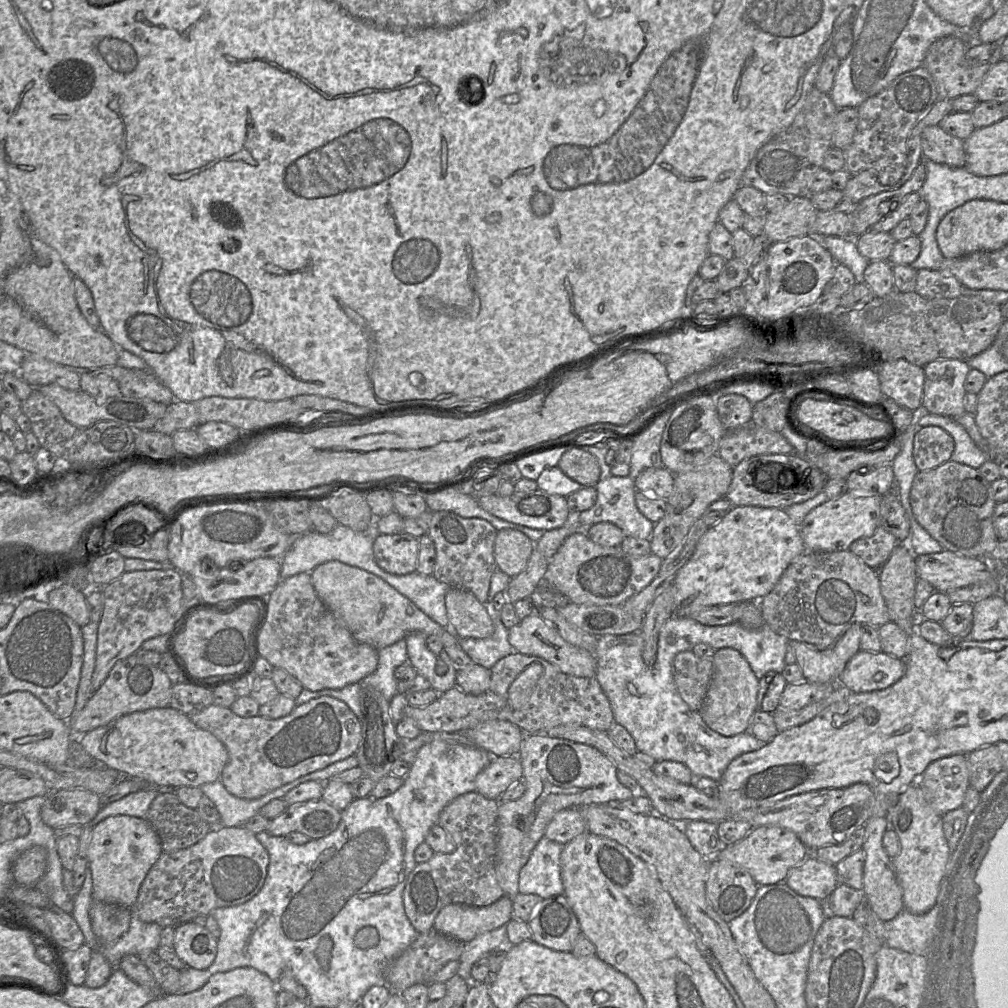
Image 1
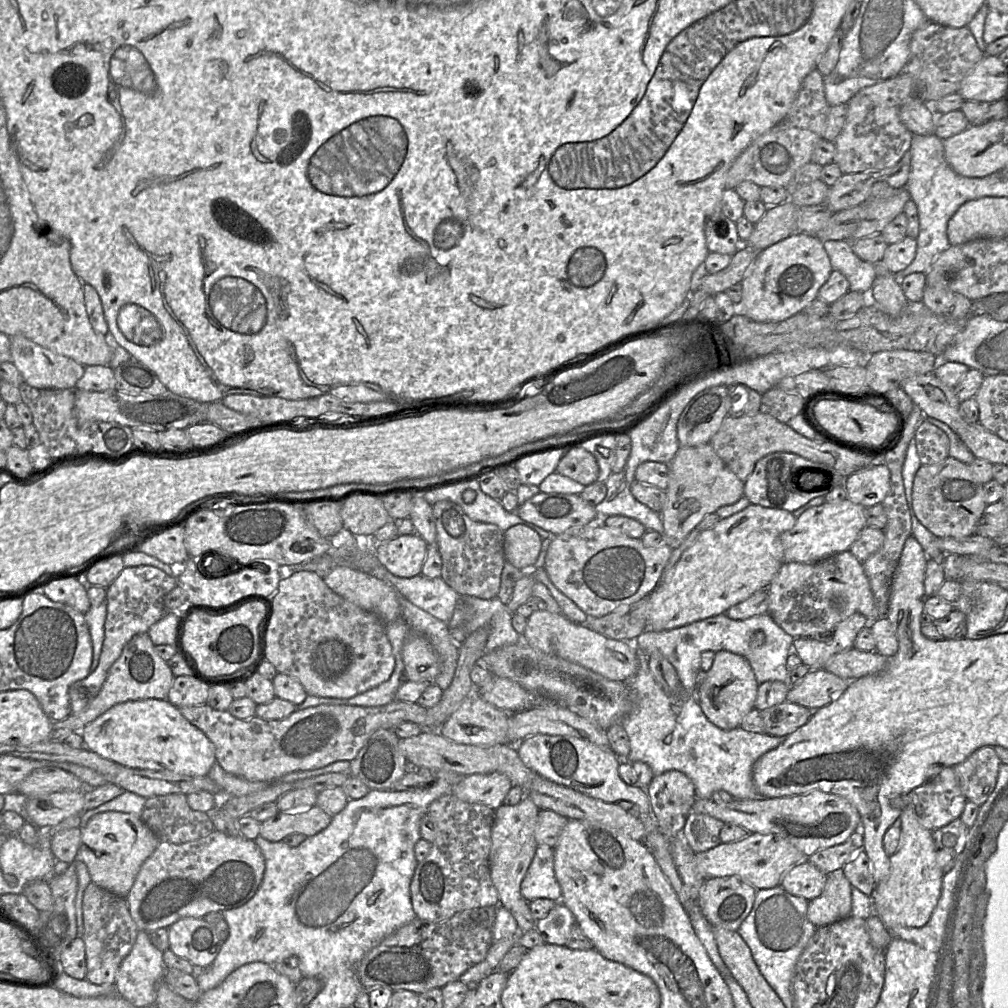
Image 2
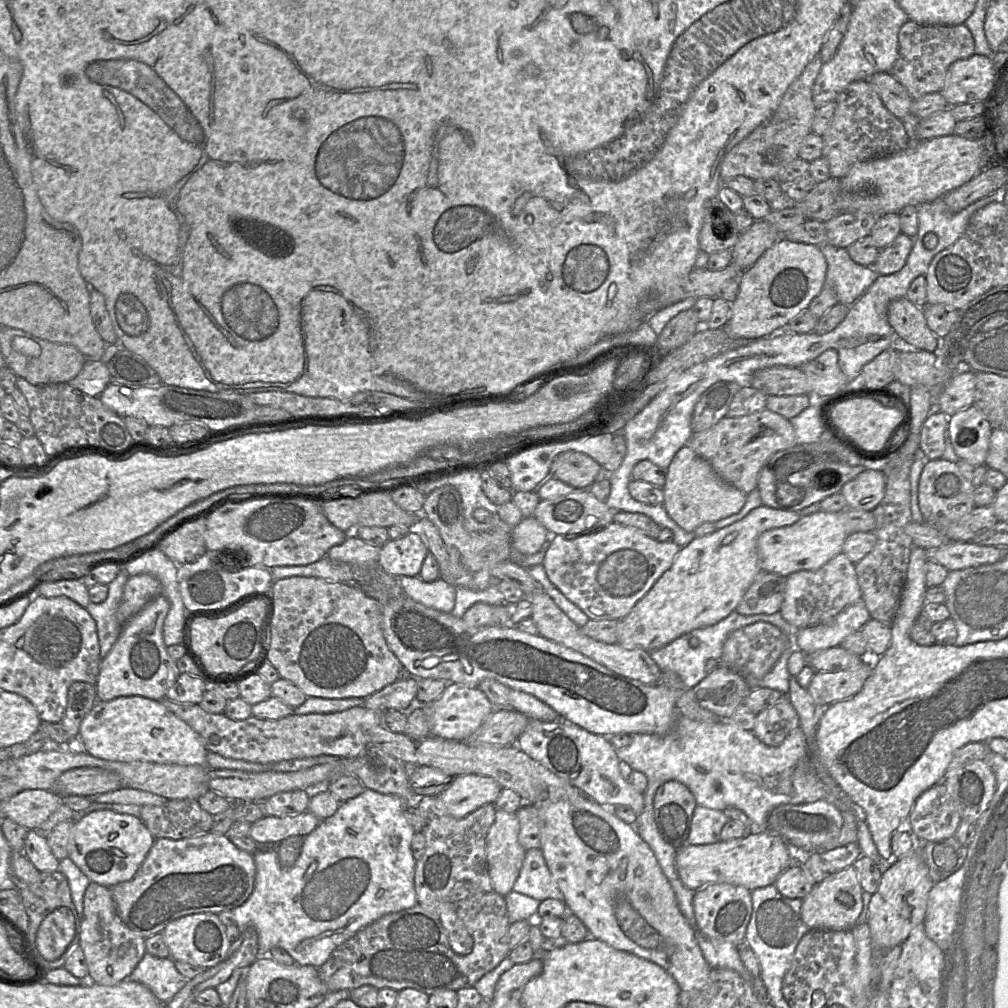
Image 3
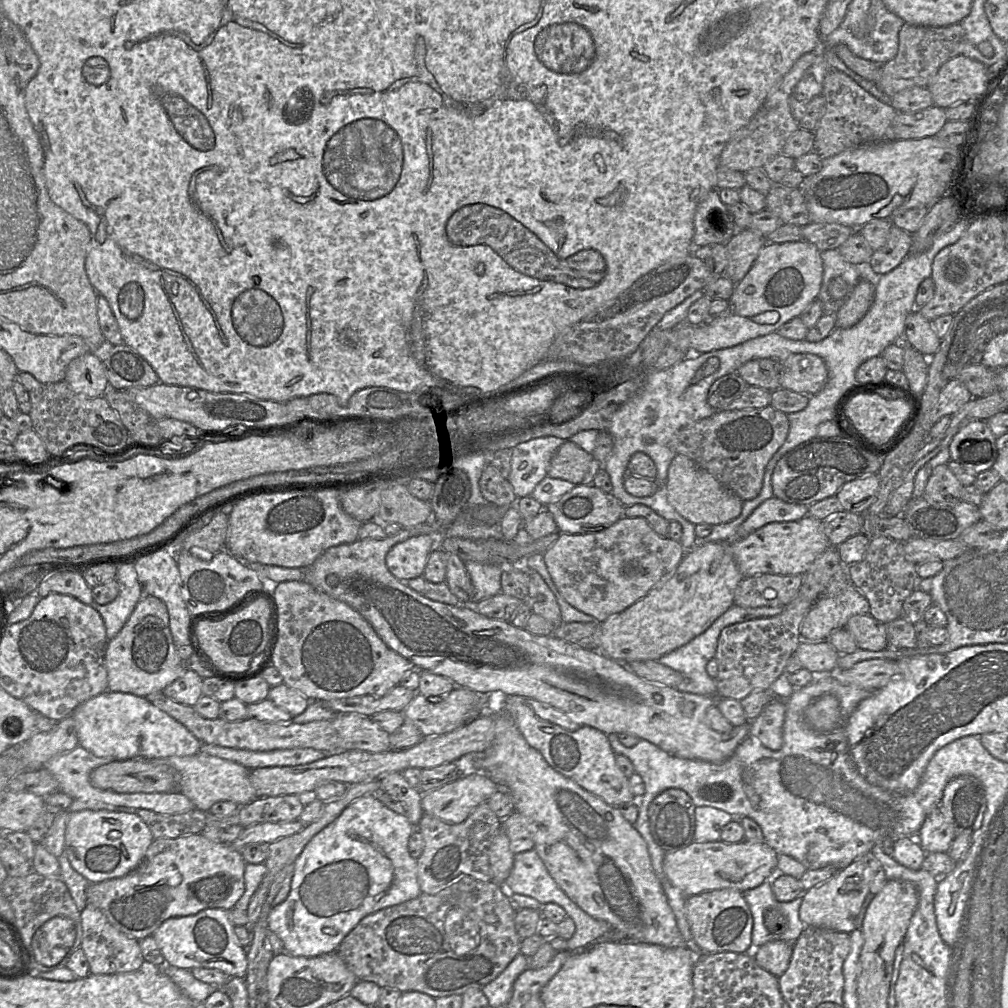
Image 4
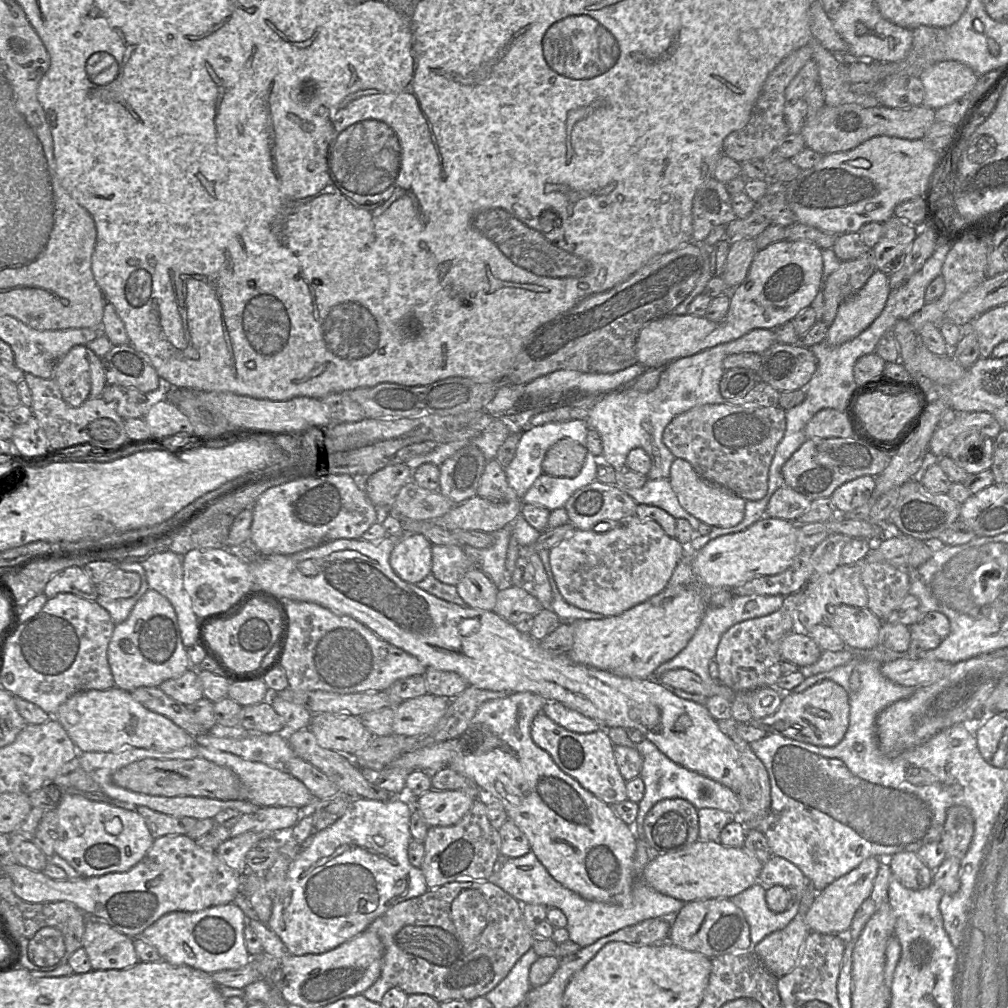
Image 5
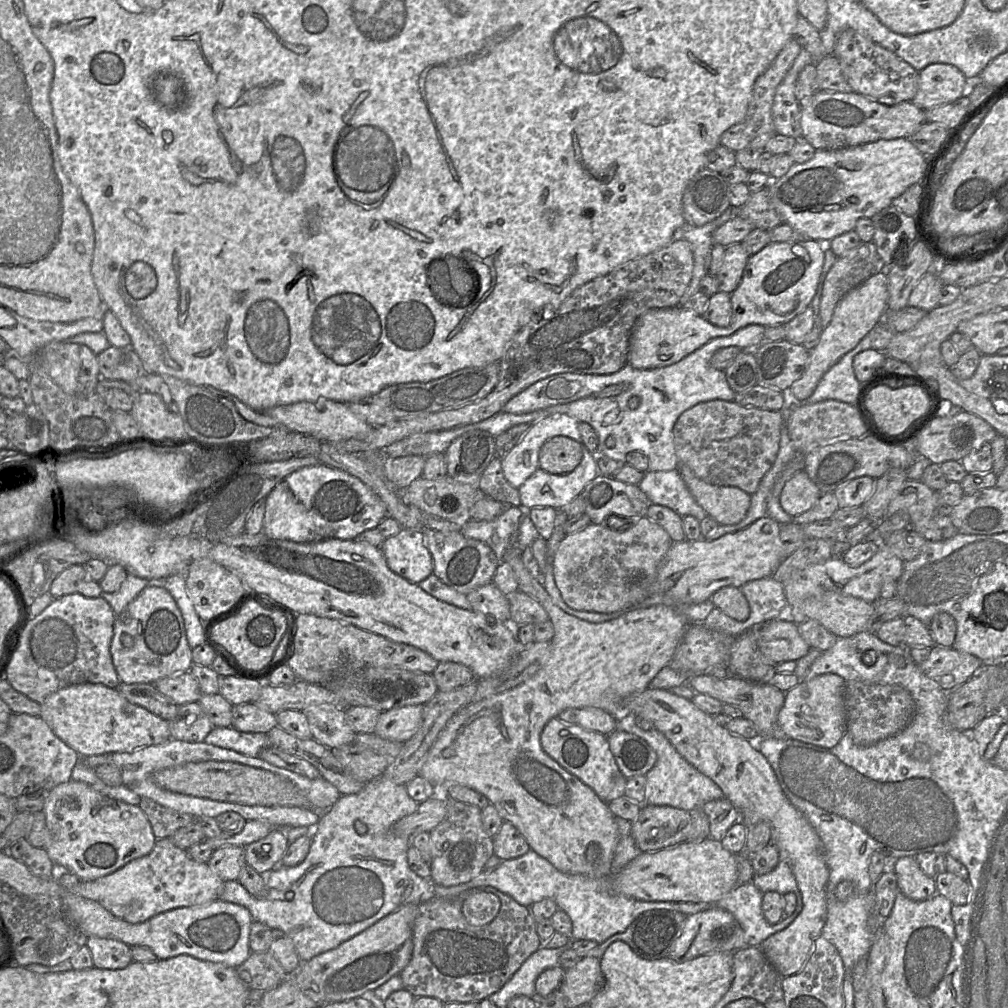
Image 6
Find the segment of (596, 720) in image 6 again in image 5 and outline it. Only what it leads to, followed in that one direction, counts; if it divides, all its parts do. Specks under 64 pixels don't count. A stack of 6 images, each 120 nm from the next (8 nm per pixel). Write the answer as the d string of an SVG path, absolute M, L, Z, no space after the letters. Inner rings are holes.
M548 701L542 713L565 729L576 733L591 733L602 729L601 725L578 711L556 701Z

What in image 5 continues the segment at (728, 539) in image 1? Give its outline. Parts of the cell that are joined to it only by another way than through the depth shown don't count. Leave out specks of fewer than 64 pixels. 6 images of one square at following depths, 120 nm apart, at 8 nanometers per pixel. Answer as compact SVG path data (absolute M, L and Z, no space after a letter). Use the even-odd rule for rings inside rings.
M783 485L770 498L765 515L796 522L809 509L810 505L809 499ZM682 586L668 587L624 613L602 620L571 621L574 642L568 652L576 663L635 679L650 679L663 663L677 656L689 643L707 609L706 600Z

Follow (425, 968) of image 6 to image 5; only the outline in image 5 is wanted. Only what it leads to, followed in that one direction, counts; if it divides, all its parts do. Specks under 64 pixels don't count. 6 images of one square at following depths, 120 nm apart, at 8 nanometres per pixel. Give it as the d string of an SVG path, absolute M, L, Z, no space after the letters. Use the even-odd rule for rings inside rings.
M462 880L428 889L421 896L403 901L377 917L367 929L374 930L383 946L380 978L399 988L406 994L427 994L438 1002L449 1000L471 1001L485 996L493 990L510 972L516 962L529 950L535 940L535 932L528 929L522 911L522 904L499 886L488 880ZM467 889L480 891L489 905L487 925L479 938L465 942L458 934L451 920L451 904L460 892Z

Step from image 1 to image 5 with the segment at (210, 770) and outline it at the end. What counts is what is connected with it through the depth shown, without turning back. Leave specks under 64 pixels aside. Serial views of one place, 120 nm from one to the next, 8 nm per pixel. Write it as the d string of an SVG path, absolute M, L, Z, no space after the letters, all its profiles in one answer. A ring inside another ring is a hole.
M117 687L108 690L87 690L70 696L52 717L66 731L79 752L113 752L123 747L135 747L158 752L170 752L194 744L194 737L167 717L145 708L130 694Z

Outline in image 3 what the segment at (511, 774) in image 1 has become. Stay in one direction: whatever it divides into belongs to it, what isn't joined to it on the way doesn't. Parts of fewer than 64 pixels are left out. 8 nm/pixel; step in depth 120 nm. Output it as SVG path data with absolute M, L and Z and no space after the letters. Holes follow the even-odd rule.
M467 774L454 777L438 796L447 813L459 819L486 804L494 804L502 789L491 777Z

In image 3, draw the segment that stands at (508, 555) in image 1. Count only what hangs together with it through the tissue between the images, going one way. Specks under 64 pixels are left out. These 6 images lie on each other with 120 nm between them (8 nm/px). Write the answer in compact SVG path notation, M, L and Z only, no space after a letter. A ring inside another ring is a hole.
M533 516L523 518L511 531L512 548L522 555L537 553L548 539L548 530Z

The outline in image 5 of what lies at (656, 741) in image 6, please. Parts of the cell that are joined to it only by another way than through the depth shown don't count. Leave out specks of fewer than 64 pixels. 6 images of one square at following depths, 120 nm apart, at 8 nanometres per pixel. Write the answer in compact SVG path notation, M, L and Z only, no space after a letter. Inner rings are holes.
M611 727L605 729L614 746L627 746L636 749L643 759L642 769L639 777L645 785L644 796L638 803L641 815L646 817L649 810L660 800L682 798L689 801L697 810L702 808L715 808L729 812L738 817L741 810L741 803L738 794L730 788L716 782L695 771L689 770L670 760L663 754L655 744L648 739L639 743L632 742L627 731L621 727Z

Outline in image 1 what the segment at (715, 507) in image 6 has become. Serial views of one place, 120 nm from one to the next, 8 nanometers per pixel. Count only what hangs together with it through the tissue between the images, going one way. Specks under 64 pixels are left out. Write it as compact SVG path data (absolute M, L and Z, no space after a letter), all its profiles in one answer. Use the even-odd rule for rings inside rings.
M715 454L691 471L673 474L674 487L671 496L666 499L666 513L655 524L650 537L652 554L665 559L683 544L693 523L709 510L713 502L726 496L732 481L732 470L733 467Z

